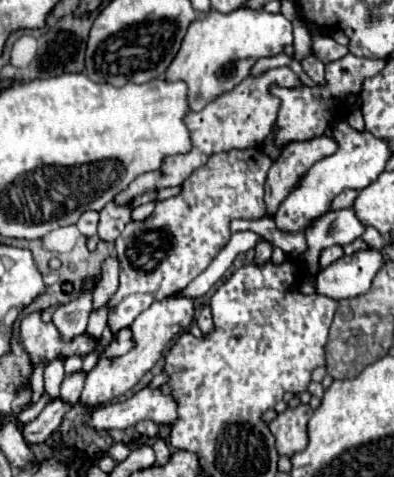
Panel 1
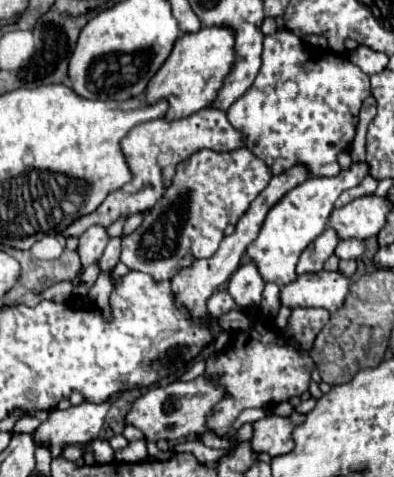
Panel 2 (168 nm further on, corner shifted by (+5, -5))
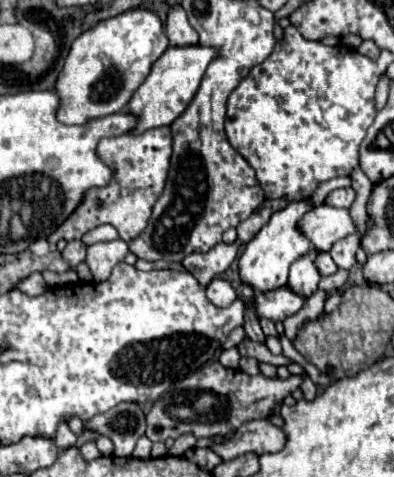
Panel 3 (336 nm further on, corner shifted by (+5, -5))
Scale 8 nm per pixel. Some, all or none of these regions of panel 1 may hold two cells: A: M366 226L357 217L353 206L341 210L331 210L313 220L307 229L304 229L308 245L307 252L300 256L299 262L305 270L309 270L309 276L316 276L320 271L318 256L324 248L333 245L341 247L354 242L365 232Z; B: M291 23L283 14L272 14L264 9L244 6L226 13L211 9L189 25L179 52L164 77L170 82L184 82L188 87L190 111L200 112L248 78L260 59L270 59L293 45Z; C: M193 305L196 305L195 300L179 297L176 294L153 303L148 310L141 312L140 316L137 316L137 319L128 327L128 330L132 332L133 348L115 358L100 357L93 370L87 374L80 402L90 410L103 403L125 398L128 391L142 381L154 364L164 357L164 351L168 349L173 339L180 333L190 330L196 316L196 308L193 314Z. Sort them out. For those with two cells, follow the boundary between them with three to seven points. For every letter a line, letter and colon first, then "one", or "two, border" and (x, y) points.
A: one
B: one
C: one

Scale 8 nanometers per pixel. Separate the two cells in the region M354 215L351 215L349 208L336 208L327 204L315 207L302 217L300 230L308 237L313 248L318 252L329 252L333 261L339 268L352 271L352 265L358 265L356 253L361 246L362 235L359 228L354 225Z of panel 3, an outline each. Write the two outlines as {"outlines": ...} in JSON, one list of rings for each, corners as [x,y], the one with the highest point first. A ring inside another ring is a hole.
{"outlines":[[[[322,204],[306,213],[299,224],[313,248],[318,252],[330,252],[334,243],[359,231],[352,219],[355,217],[351,215],[349,208]]],[[[360,231],[340,239],[330,249],[330,256],[339,268],[352,271],[352,265],[358,265],[356,253],[361,246],[362,235]]]]}

